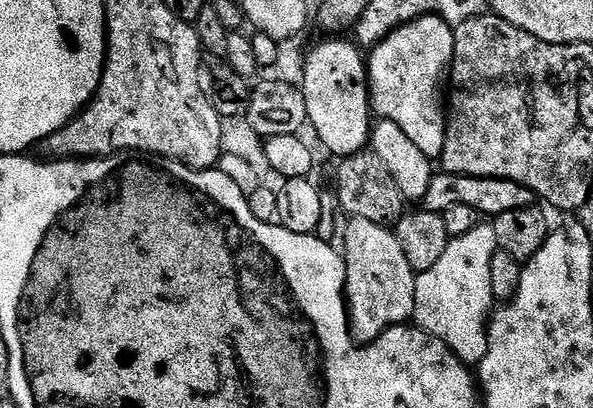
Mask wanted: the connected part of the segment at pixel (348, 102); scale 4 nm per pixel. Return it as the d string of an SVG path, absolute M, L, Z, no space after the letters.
M345 37L325 40L305 56L305 72L300 87L305 95L308 126L317 139L336 157L358 155L371 143L371 104L369 102L369 69L366 56L356 42Z

